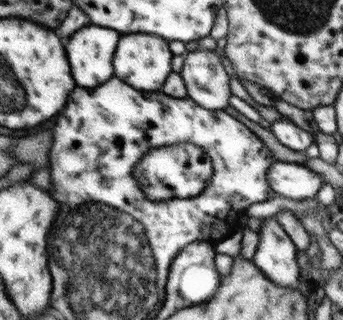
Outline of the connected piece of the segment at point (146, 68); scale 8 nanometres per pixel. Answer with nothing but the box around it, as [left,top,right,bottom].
[116,33,172,92]

